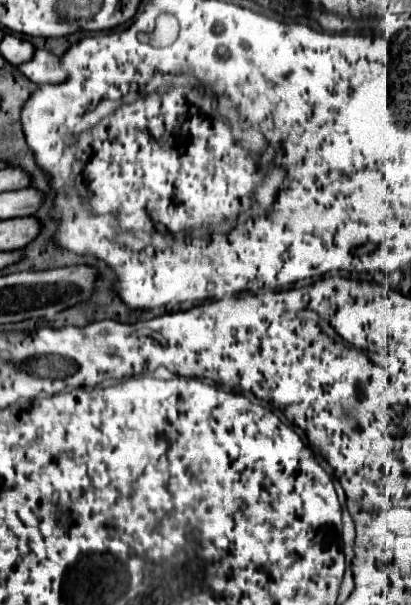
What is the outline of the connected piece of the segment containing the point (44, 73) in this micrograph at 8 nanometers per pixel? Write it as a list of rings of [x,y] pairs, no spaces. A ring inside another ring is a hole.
[[[36,50],[32,62],[18,68],[34,84],[62,84],[68,78],[68,74],[60,68],[60,58],[48,50]]]

